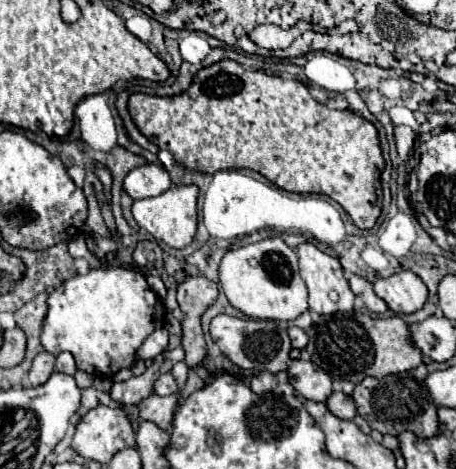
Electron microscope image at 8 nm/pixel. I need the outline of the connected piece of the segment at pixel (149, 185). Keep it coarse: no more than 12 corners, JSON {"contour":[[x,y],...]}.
{"contour":[[133,168],[123,182],[133,198],[159,196],[171,186],[165,168]]}

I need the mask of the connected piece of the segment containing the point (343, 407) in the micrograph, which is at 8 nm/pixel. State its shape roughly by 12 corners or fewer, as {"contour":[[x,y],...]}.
{"contour":[[333,392],[327,400],[329,410],[343,420],[357,414],[355,402],[343,392]]}

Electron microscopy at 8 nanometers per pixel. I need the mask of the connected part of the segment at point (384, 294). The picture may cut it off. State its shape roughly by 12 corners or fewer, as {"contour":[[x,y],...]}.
{"contour":[[403,270],[375,282],[395,314],[427,302],[425,282]]}

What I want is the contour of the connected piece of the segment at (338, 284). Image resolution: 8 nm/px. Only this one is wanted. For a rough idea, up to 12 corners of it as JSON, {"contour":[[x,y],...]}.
{"contour":[[313,244],[297,248],[309,310],[353,312],[341,262]]}

